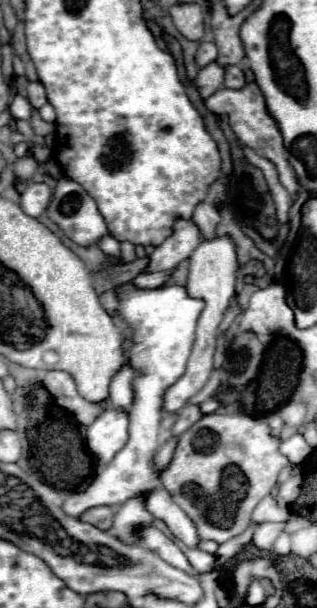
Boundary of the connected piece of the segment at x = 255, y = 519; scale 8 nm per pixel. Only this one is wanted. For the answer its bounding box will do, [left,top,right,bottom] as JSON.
[250,495,288,523]

